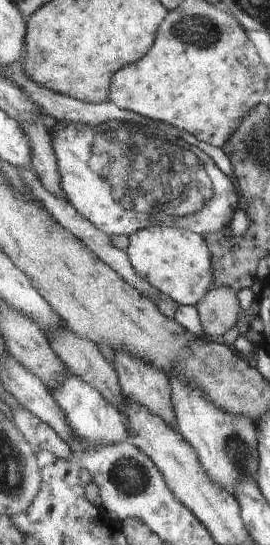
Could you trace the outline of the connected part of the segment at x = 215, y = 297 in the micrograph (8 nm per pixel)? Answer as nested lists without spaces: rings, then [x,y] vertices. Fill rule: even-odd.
[[[230,287],[210,290],[197,306],[206,334],[212,337],[223,337],[244,314],[238,292]]]

